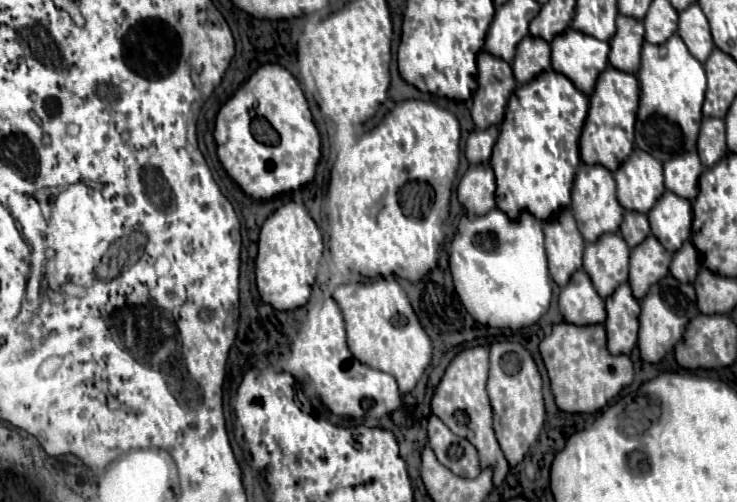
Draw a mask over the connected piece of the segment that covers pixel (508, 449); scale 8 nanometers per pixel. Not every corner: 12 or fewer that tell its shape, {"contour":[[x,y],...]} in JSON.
{"contour":[[495,342],[487,392],[517,466],[545,422],[541,376],[517,342]]}

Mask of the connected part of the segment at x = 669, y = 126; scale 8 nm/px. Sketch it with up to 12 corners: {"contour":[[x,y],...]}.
{"contour":[[681,36],[645,42],[635,144],[693,152],[707,78]]}

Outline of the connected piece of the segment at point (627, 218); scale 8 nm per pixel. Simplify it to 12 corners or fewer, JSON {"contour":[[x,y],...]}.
{"contour":[[625,212],[621,236],[635,248],[649,236],[647,216]]}

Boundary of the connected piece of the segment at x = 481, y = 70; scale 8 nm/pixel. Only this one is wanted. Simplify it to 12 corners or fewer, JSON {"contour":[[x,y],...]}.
{"contour":[[481,50],[471,118],[501,124],[517,86],[511,66]]}

